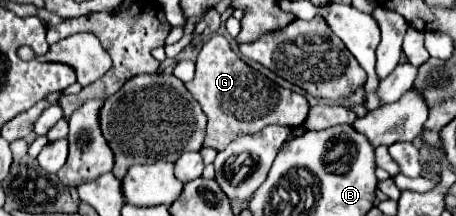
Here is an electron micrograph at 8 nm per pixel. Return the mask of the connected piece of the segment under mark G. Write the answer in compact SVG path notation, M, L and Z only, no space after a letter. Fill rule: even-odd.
M214 34L204 42L196 58L194 78L184 86L194 96L194 100L200 102L202 110L208 116L206 138L202 146L214 148L218 152L224 150L232 138L242 134L256 134L268 124L280 124L288 128L302 126L310 110L308 100L302 94L278 86L242 62L238 54L232 52L228 40L220 34Z

